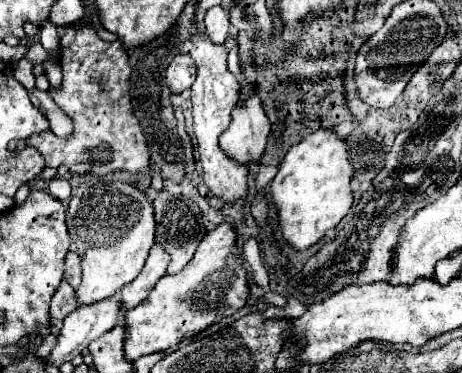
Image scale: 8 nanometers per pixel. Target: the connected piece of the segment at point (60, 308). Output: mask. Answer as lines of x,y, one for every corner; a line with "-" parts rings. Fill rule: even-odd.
60,283
58,291
50,303
50,323
54,329
62,327
62,321
68,313
72,313
80,303
76,303
76,291
70,283

